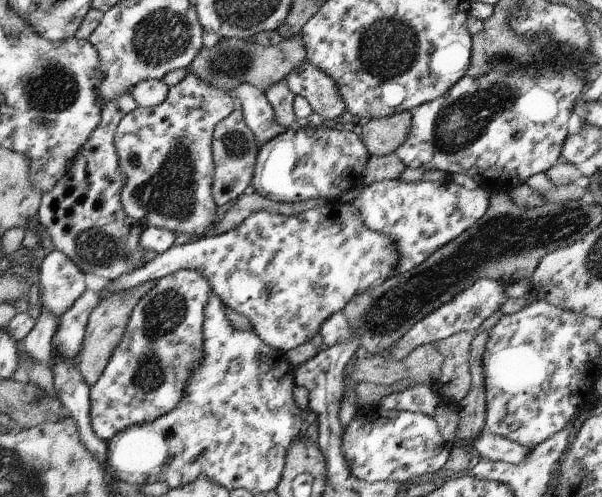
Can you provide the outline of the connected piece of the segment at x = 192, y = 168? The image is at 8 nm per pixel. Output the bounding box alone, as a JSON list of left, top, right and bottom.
[116,73,234,240]

